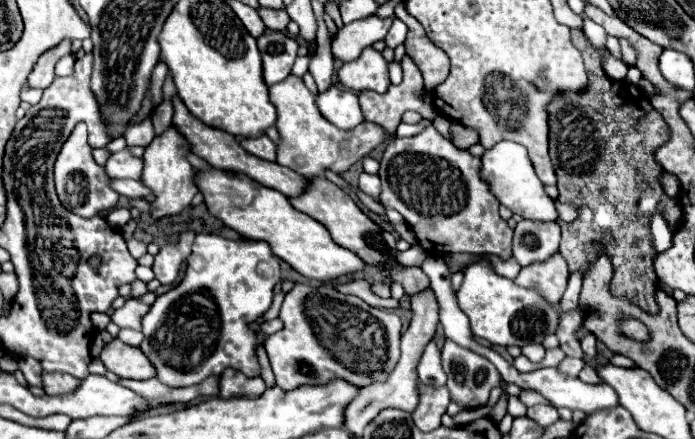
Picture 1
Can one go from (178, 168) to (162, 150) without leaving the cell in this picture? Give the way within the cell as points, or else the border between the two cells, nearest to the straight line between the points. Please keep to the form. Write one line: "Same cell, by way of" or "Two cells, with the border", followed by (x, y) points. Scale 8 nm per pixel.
Same cell, by way of (175, 163)

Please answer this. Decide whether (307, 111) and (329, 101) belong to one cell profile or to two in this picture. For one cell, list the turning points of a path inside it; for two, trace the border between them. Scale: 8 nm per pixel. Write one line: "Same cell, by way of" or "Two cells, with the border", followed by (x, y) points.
Two cells, with the border (317, 94), (317, 105), (320, 112), (326, 120), (329, 120), (340, 130), (352, 131), (367, 121)

